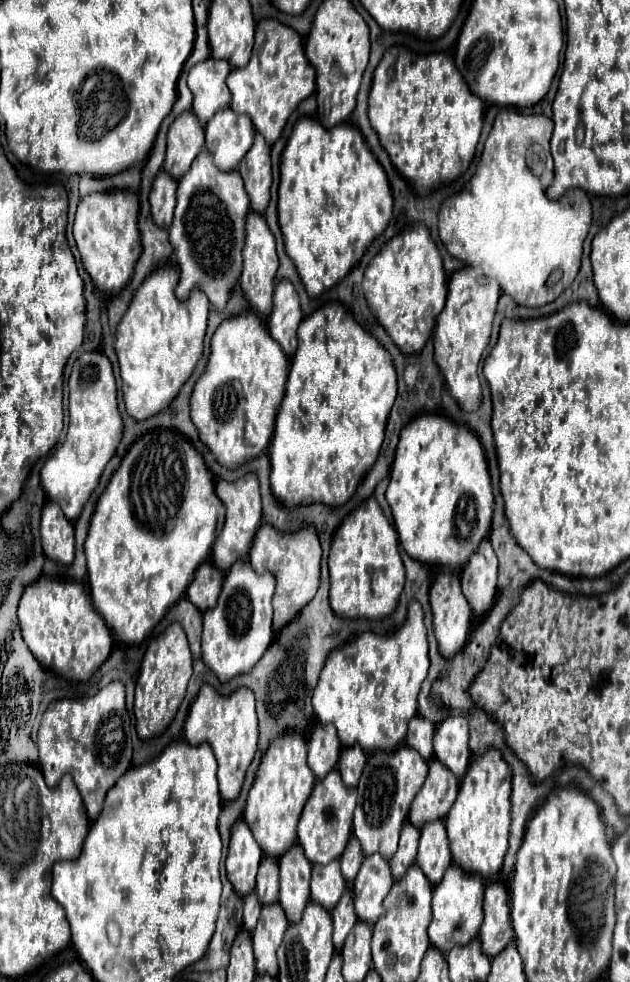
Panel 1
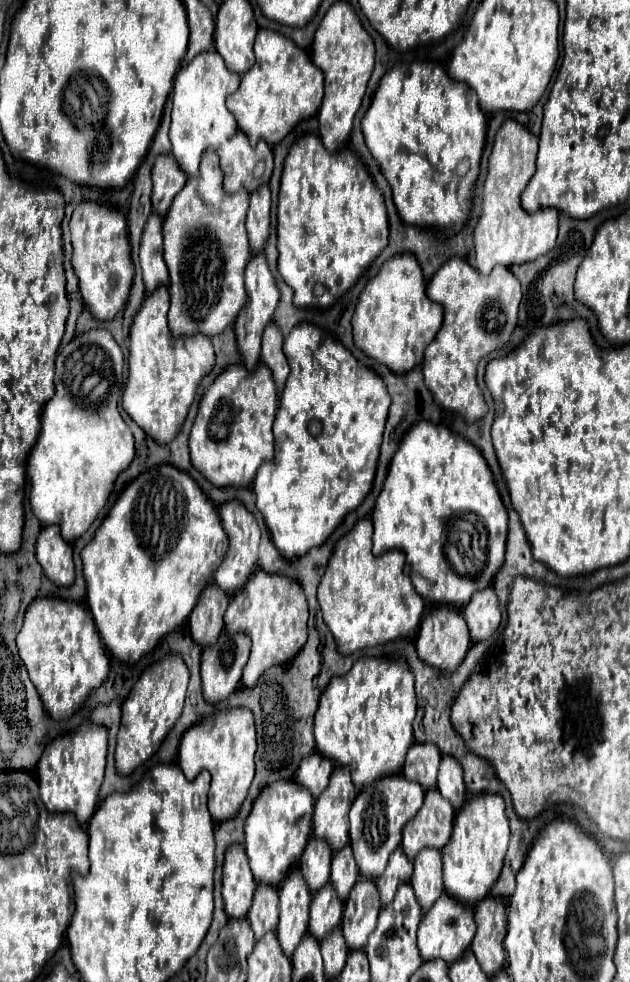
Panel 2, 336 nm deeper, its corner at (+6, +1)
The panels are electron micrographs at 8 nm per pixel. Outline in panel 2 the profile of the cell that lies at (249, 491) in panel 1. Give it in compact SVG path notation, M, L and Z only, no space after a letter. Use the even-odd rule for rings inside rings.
M230 500L228 504L220 506L220 518L224 524L224 530L228 534L230 540L230 548L228 554L224 558L224 562L220 564L220 568L214 574L214 582L218 584L218 588L222 588L228 594L238 592L248 578L252 576L252 572L256 570L256 558L258 558L258 542L260 542L260 528L256 524L256 518L252 516L252 512L248 512L248 508L244 504L240 504L238 500Z

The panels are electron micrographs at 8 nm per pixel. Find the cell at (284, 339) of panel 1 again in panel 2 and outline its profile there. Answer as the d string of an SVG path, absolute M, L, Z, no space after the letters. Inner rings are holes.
M268 324L268 328L264 330L264 338L262 338L262 358L260 360L272 370L278 392L282 392L284 382L290 372L290 366L282 352L282 342L284 338L282 338L282 332L276 328L276 324Z

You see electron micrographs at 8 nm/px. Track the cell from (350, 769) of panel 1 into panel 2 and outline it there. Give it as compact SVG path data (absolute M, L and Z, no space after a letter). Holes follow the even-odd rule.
M334 768L330 784L316 798L312 832L330 844L334 852L348 844L348 810L356 798L356 786L350 780L348 768Z

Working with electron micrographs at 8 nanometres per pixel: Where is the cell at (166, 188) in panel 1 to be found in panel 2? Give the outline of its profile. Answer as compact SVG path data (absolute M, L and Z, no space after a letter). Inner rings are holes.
M158 214L148 218L140 244L140 264L146 292L154 292L158 286L168 286L168 266L162 258L162 220Z

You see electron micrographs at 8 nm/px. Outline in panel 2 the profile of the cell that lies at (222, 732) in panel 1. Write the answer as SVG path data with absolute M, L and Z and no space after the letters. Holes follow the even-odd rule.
M246 708L216 712L214 716L204 718L200 724L188 728L180 742L178 766L188 780L192 774L198 774L206 768L212 776L210 792L208 792L208 810L212 820L222 822L240 810L248 788L254 778L254 754L256 754L256 730L254 716Z

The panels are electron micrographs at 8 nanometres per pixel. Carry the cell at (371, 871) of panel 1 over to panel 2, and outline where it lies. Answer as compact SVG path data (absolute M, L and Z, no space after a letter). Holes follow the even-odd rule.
M360 878L350 892L350 898L344 902L342 916L342 932L350 950L364 948L372 928L376 928L380 910L380 896L374 882Z

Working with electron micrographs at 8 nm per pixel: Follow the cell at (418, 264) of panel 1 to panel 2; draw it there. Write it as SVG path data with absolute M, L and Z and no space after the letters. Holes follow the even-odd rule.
M412 254L390 258L378 276L364 288L352 316L354 344L394 374L406 374L424 358L424 348L436 338L442 324L440 304L428 300L422 270Z

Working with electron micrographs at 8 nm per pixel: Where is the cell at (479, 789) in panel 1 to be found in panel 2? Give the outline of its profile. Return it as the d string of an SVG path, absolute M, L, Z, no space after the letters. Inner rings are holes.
M500 794L474 796L456 812L456 824L452 840L442 850L444 860L444 890L458 902L466 906L476 906L484 896L490 894L490 888L500 876L502 862L506 856L510 840L508 818L504 814L504 800Z

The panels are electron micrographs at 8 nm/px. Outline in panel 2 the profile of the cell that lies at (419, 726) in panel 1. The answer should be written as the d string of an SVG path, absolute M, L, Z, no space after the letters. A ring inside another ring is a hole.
M412 744L402 774L408 780L418 782L424 790L430 790L438 780L440 758L440 750L434 744Z

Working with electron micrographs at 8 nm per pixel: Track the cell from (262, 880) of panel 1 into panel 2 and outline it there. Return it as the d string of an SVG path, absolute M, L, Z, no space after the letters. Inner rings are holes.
M258 884L252 908L248 912L248 920L260 940L266 932L274 932L278 926L278 896L276 888L268 888L268 884Z

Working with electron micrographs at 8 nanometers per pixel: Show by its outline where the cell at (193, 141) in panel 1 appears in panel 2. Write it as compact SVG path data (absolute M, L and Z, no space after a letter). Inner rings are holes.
M158 156L152 168L152 180L154 180L152 210L154 214L166 218L174 196L186 184L186 176L184 172L180 172L180 168L176 168L176 160L172 160L172 156Z

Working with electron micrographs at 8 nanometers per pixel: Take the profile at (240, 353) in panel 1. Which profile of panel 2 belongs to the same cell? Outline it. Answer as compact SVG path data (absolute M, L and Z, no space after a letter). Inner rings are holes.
M242 364L228 366L200 400L198 416L190 432L192 466L214 486L250 486L258 466L274 458L272 424L276 408L276 386L264 364L254 372L248 372Z

